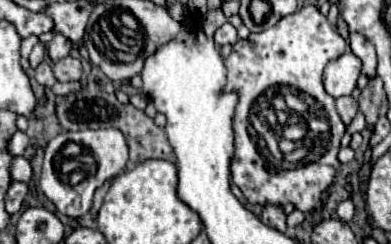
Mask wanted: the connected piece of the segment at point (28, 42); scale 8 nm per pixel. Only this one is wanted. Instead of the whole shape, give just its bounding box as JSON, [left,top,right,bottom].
[22,36,40,70]

